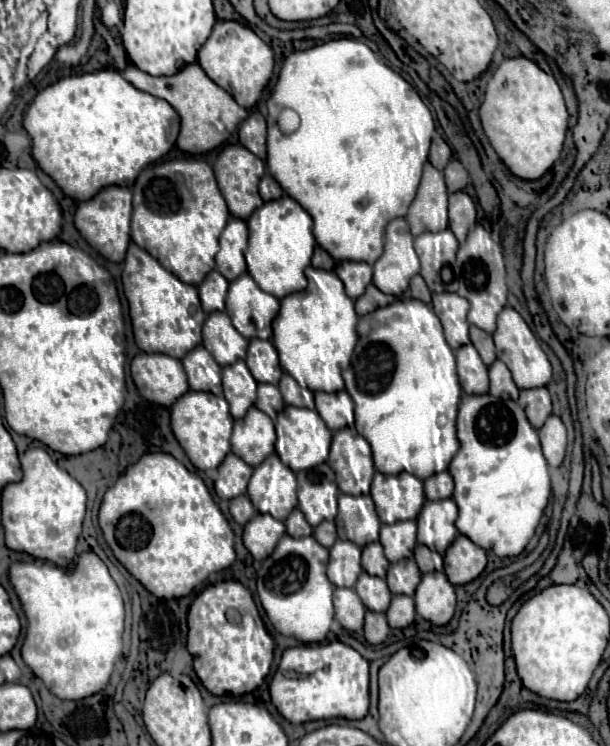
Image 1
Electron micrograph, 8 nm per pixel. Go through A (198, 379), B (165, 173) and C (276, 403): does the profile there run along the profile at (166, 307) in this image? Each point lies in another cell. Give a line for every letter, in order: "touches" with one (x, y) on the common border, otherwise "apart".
A: touches (192, 350)
B: touches (161, 264)
C: apart

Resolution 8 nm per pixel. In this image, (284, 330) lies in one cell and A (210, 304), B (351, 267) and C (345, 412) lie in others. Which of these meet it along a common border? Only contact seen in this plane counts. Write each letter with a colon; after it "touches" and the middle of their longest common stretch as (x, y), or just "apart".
A: apart
B: touches (343, 285)
C: touches (329, 392)

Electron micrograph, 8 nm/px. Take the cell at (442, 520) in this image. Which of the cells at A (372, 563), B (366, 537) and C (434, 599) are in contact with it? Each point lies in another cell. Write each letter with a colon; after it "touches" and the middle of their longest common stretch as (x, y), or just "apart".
A: apart
B: apart
C: apart

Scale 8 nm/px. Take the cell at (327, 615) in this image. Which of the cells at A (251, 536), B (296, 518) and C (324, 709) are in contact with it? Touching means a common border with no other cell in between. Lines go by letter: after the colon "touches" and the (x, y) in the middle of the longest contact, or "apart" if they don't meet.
A: touches (273, 549)
B: touches (298, 537)
C: touches (312, 642)

